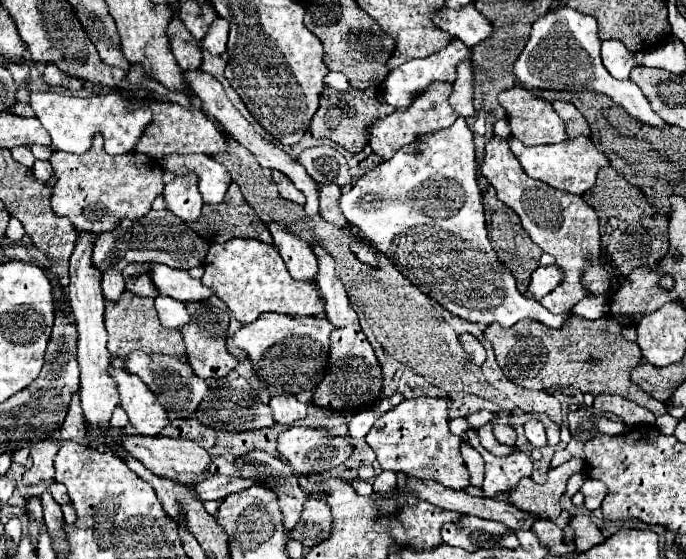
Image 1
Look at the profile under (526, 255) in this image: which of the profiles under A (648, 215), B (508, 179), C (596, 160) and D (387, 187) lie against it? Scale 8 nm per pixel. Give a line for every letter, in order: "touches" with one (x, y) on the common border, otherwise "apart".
A: apart
B: touches (518, 217)
C: apart
D: touches (494, 249)

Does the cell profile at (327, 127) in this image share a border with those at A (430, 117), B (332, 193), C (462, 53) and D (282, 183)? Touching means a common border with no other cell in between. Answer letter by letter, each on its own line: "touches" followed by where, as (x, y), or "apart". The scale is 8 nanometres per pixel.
A: touches (373, 123)
B: apart
C: touches (386, 100)
D: apart

